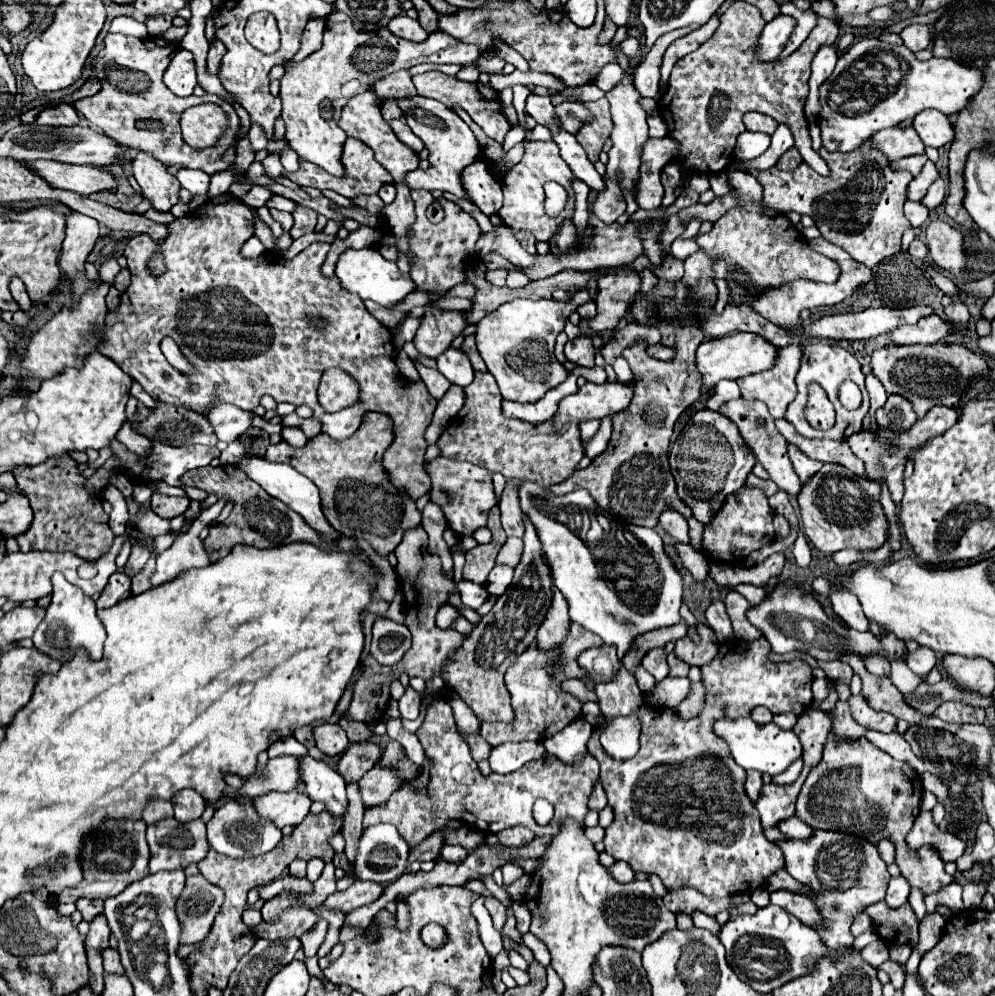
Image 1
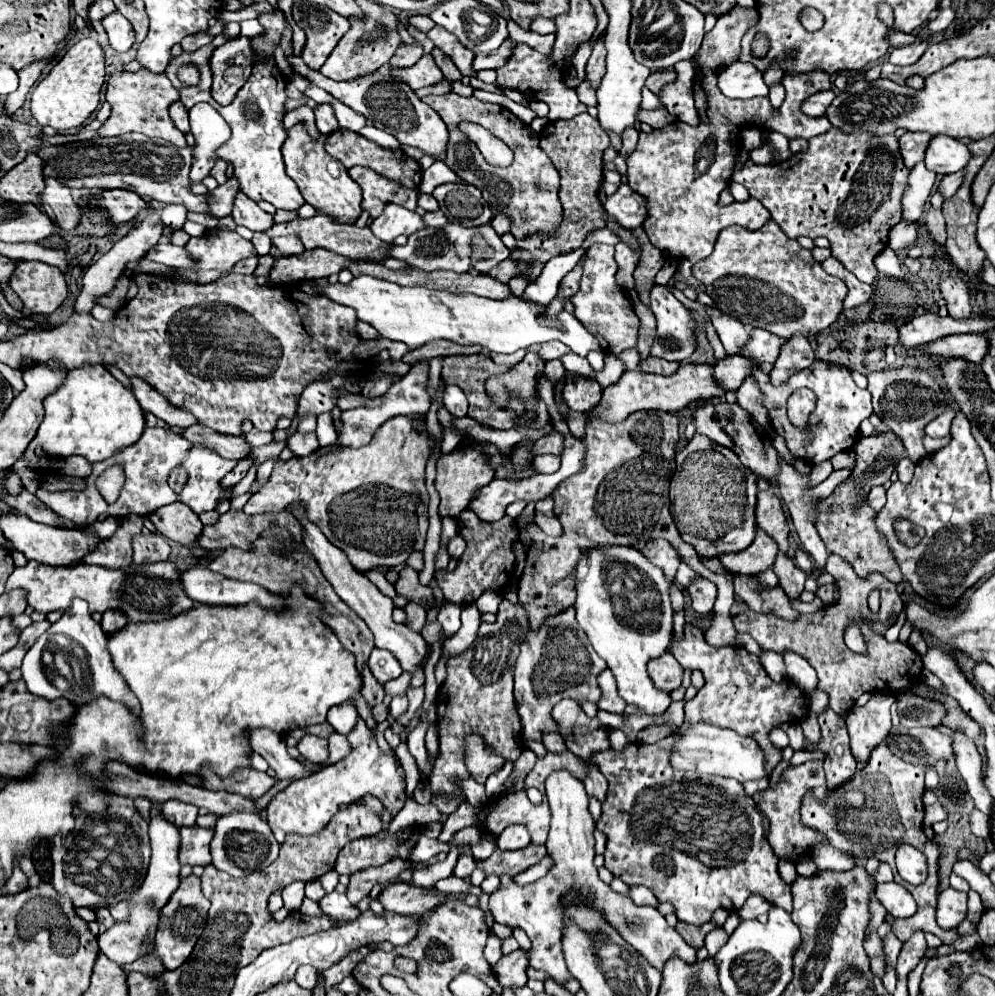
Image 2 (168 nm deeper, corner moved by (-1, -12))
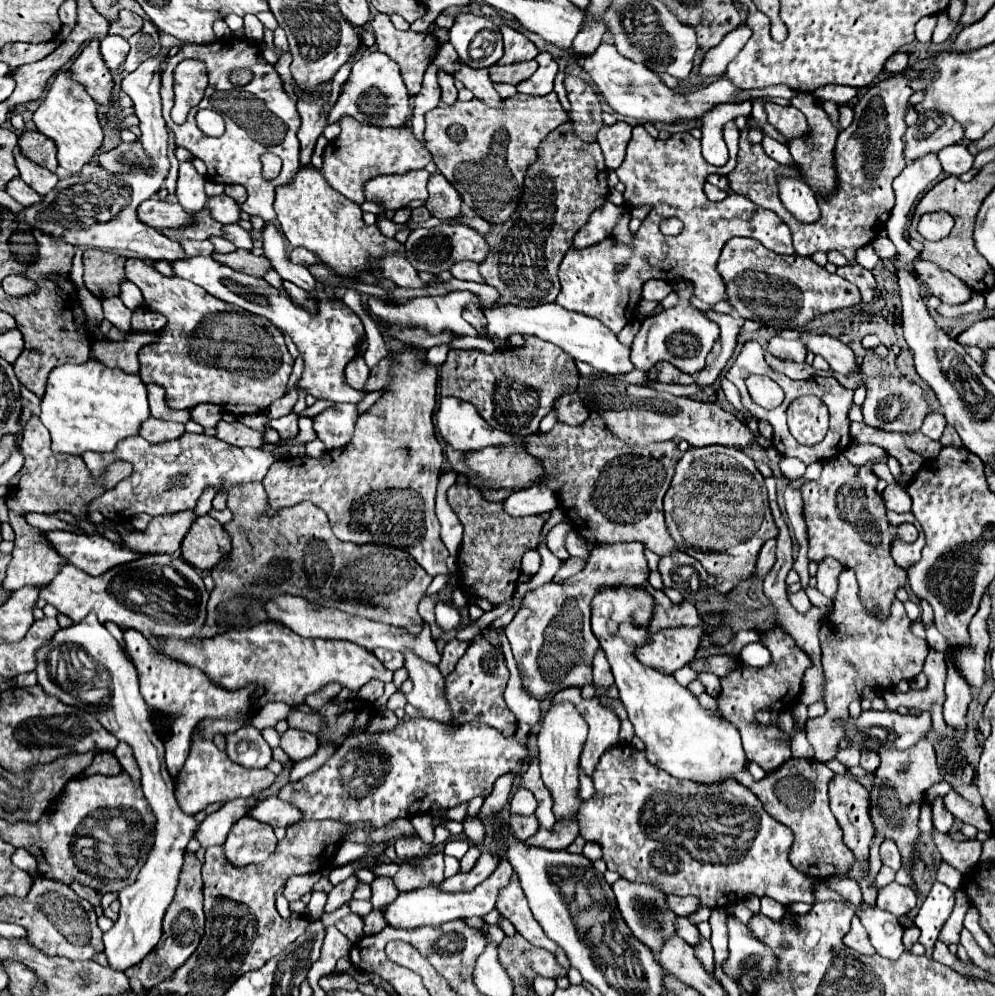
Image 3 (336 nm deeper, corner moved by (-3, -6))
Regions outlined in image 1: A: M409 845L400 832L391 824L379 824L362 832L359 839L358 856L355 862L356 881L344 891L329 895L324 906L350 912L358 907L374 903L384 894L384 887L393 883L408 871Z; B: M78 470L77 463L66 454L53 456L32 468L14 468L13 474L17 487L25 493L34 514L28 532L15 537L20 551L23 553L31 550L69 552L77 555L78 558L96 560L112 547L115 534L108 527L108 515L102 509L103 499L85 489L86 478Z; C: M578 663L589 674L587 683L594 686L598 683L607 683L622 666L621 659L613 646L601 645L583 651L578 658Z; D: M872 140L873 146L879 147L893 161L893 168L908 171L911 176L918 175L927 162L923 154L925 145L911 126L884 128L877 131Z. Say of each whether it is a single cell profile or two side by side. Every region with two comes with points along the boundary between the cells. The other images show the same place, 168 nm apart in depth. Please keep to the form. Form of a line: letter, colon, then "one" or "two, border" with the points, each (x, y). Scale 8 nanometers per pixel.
A: two, border (356, 878), (379, 882), (383, 887)
B: one
C: one
D: two, border (922, 154), (913, 154), (893, 161)

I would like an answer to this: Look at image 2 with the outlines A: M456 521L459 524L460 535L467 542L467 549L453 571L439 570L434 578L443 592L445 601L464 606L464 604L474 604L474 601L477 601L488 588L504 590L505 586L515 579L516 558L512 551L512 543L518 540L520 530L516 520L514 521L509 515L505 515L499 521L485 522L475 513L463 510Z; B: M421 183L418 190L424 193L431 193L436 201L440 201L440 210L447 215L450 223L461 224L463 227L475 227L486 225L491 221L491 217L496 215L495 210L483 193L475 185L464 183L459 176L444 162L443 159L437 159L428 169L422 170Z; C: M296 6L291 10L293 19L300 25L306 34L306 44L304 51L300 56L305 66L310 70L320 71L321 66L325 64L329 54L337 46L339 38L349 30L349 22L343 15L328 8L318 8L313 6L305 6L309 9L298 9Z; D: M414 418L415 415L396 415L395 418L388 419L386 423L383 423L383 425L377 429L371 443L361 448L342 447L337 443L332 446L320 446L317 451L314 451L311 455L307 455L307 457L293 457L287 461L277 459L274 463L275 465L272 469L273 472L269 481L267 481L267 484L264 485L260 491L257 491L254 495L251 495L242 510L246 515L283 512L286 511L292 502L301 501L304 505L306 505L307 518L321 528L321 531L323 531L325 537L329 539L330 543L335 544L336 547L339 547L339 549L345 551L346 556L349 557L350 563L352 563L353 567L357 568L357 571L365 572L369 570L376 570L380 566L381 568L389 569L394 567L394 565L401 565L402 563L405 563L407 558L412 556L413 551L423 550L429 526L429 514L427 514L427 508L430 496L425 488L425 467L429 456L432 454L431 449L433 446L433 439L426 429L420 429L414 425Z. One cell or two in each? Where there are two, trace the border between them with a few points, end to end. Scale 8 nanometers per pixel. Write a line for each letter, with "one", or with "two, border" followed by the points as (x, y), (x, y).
A: one
B: two, border (461, 181), (443, 182), (432, 193)
C: one
D: one

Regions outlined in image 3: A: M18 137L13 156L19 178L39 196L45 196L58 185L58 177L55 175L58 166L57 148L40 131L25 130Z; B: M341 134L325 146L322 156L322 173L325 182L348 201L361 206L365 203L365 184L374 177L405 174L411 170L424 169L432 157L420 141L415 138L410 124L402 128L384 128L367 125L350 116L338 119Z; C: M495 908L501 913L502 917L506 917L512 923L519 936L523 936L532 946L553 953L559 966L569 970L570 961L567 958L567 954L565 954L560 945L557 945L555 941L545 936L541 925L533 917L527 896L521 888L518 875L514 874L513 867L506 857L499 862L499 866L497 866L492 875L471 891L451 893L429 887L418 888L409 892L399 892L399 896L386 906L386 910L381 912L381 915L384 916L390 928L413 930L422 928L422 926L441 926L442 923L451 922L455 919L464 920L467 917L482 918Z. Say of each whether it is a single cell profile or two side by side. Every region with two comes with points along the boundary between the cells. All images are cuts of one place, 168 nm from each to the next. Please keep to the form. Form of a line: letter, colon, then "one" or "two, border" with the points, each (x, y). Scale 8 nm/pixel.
A: two, border (17, 146), (31, 160), (54, 173)
B: one
C: two, border (514, 874), (499, 892), (495, 903), (496, 907)

